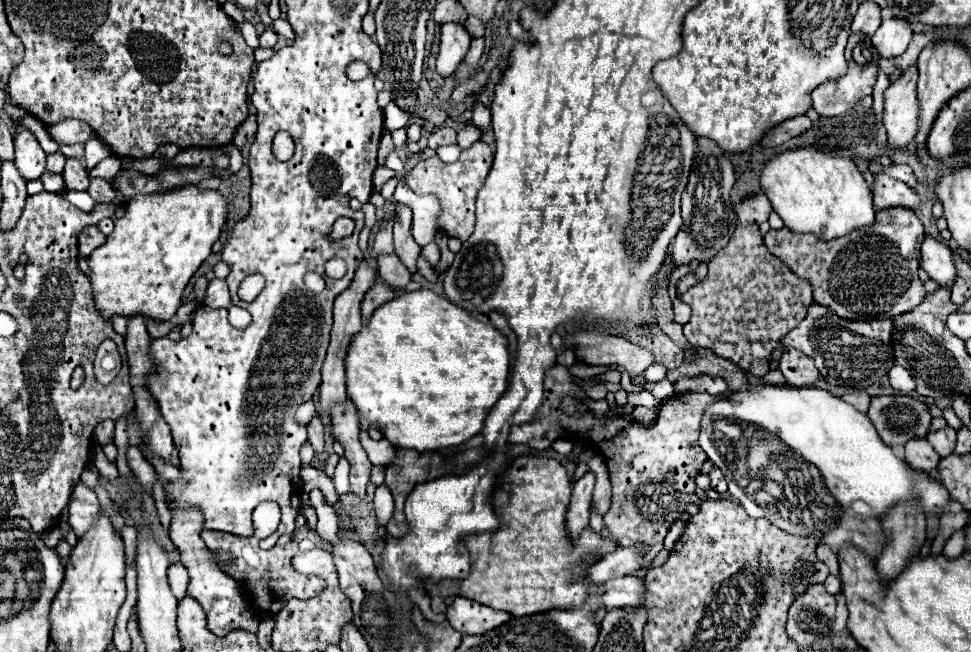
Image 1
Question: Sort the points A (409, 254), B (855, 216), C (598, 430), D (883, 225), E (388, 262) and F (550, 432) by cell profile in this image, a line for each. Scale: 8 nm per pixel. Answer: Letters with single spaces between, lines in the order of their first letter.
A
B
C F
D
E

